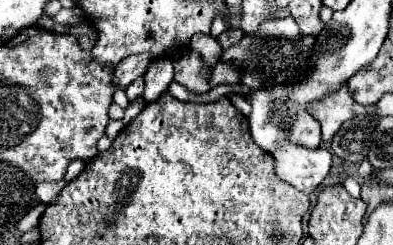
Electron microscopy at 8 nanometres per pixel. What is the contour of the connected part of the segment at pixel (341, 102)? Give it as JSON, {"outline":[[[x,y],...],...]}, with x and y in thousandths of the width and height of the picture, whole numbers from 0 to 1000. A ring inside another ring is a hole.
{"outline":[[[873,351],[858,384],[842,384],[802,424],[791,424],[786,457],[812,490],[822,580],[842,580],[842,563],[858,547],[863,506],[913,473],[913,465],[954,465],[954,433],[919,433],[908,424],[883,351]]]}

